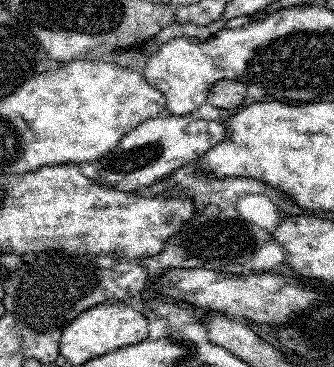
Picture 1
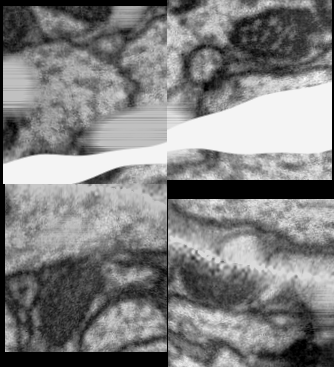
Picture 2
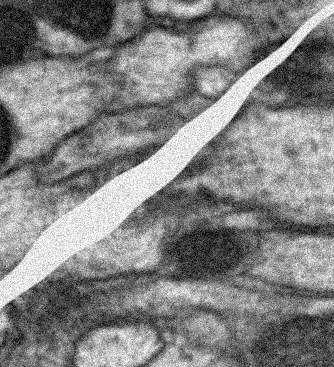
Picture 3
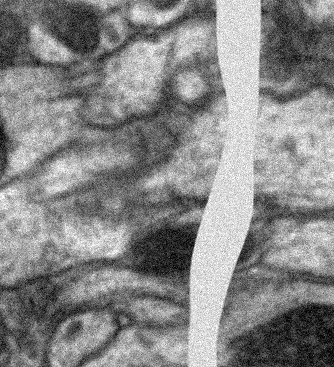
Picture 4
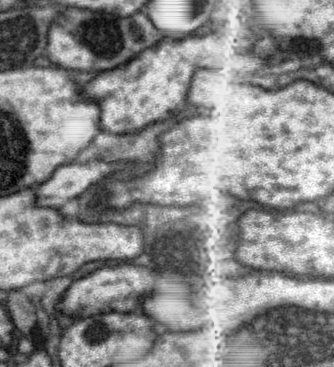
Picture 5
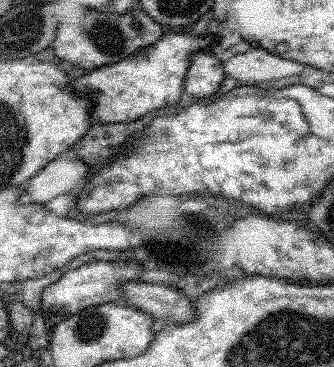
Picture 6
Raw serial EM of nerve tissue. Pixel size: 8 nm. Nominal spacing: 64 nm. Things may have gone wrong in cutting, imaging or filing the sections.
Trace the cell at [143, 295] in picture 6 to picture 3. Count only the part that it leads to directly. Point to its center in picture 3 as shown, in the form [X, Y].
[203, 328]

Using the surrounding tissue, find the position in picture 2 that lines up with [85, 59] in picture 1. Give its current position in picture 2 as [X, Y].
[71, 38]

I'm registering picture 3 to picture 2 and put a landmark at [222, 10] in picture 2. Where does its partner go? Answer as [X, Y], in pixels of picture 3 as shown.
[237, 35]

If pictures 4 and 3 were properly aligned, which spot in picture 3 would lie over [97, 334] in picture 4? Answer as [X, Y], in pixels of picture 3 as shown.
[141, 352]

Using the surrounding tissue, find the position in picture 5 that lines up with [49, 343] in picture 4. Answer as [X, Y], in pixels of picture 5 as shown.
[63, 341]

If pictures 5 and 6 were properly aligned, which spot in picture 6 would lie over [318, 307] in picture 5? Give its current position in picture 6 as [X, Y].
[318, 310]

